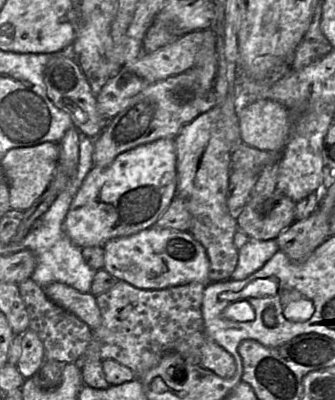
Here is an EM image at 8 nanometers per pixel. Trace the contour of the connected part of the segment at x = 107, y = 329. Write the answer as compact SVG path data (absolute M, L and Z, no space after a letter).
M118 280L110 290L96 296L102 322L97 329L91 331L91 341L83 357L113 359L130 368L138 377L155 367L164 353L175 350L183 356L186 363L200 364L225 379L232 377L236 370L234 358L205 332L202 316L205 287L203 283L191 282L165 289L141 289Z

